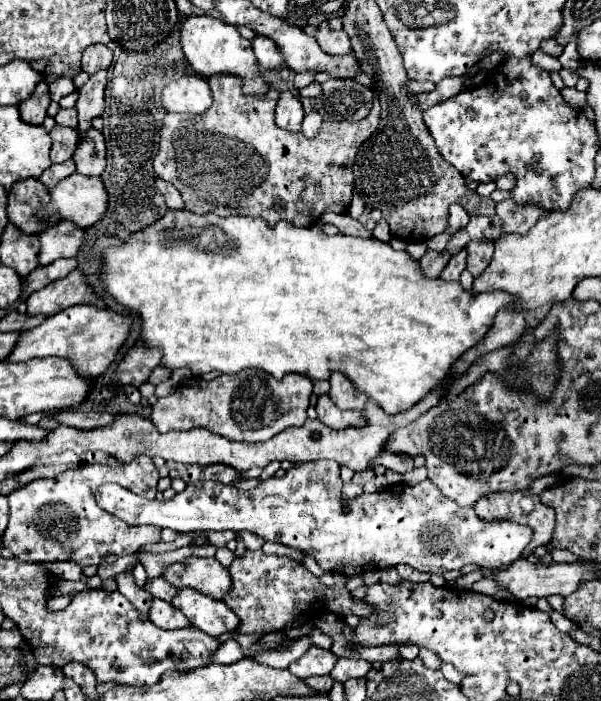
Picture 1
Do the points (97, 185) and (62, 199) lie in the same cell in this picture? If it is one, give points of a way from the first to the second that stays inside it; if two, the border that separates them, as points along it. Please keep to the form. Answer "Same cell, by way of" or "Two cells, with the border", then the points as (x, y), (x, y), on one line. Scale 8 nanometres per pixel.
Same cell, by way of (81, 199)

